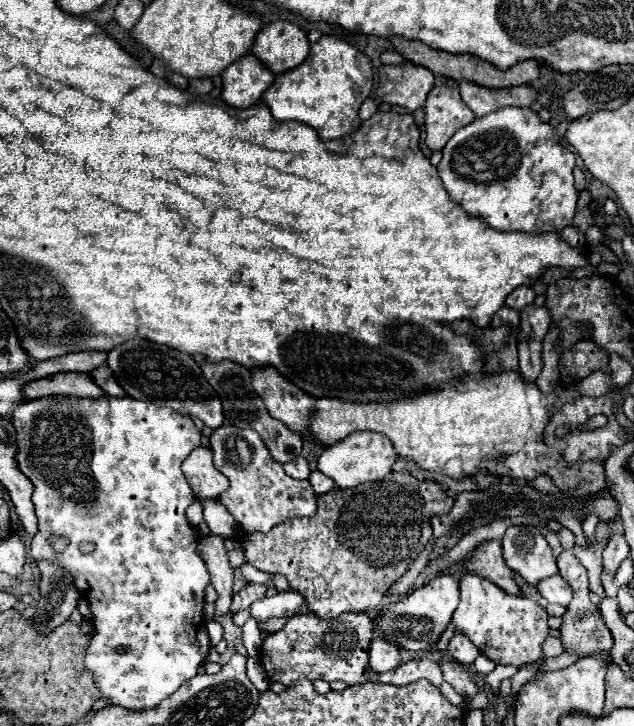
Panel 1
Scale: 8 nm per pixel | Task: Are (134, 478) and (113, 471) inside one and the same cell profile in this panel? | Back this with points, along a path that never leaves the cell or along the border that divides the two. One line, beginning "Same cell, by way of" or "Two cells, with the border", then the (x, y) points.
Same cell, by way of (132, 480)

